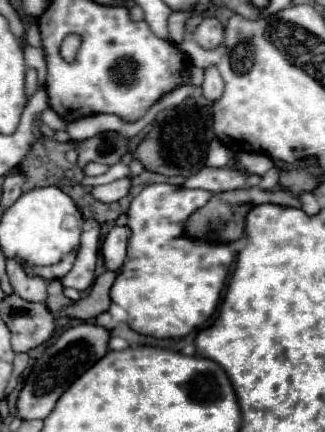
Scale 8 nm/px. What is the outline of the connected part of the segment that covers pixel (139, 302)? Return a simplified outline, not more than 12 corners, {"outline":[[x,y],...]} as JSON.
{"outline":[[160,183],[131,200],[111,300],[181,340],[215,314],[227,244],[183,236],[213,194]]}

